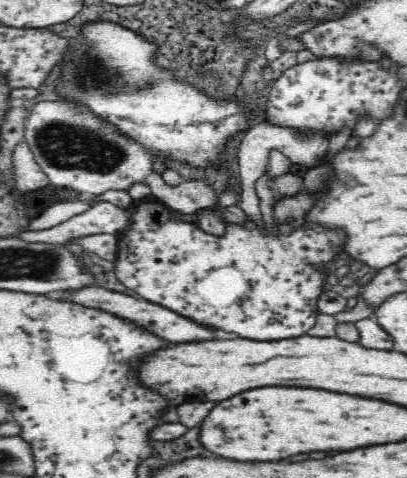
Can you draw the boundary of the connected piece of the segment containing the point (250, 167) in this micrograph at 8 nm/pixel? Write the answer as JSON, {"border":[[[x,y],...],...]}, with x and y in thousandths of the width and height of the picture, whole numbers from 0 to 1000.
{"border":[[[634,259],[624,268],[614,268],[604,276],[604,285],[595,285],[590,301],[575,310],[580,318],[580,339],[585,339],[585,364],[590,364],[590,381],[595,381],[595,418],[590,418],[590,435],[604,444],[604,456],[609,464],[624,464],[639,481],[644,481],[644,439],[639,439],[639,418],[629,410],[629,377],[644,372],[654,360],[658,360],[658,318],[668,310],[683,310],[688,318],[698,318],[713,339],[722,343],[752,343],[752,347],[781,347],[786,335],[801,326],[801,314],[806,314],[806,293],[796,289],[776,289],[776,285],[762,285],[762,289],[742,289],[732,285],[727,276],[717,276],[713,268],[678,268],[678,264],[658,264],[658,259]]]}

